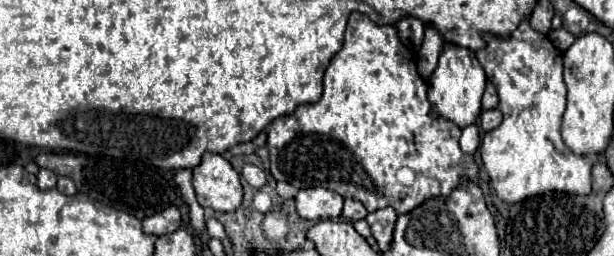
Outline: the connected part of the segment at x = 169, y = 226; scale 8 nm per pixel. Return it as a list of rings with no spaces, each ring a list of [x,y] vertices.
[[[168,207],[168,209],[144,219],[142,227],[144,227],[146,235],[156,235],[156,237],[174,233],[180,227],[180,211],[176,207]]]

